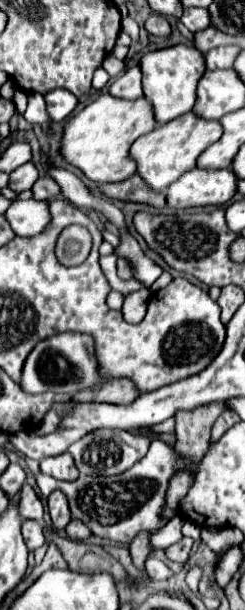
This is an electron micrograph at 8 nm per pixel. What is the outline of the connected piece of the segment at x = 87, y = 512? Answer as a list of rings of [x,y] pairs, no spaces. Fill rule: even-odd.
[[[153,440],[149,452],[129,470],[119,476],[79,476],[73,482],[61,482],[51,476],[37,476],[37,486],[43,496],[49,496],[55,488],[67,494],[73,518],[81,520],[95,536],[129,544],[141,530],[157,532],[165,526],[161,520],[161,508],[165,504],[165,490],[171,474],[187,466],[171,446],[161,440]]]

